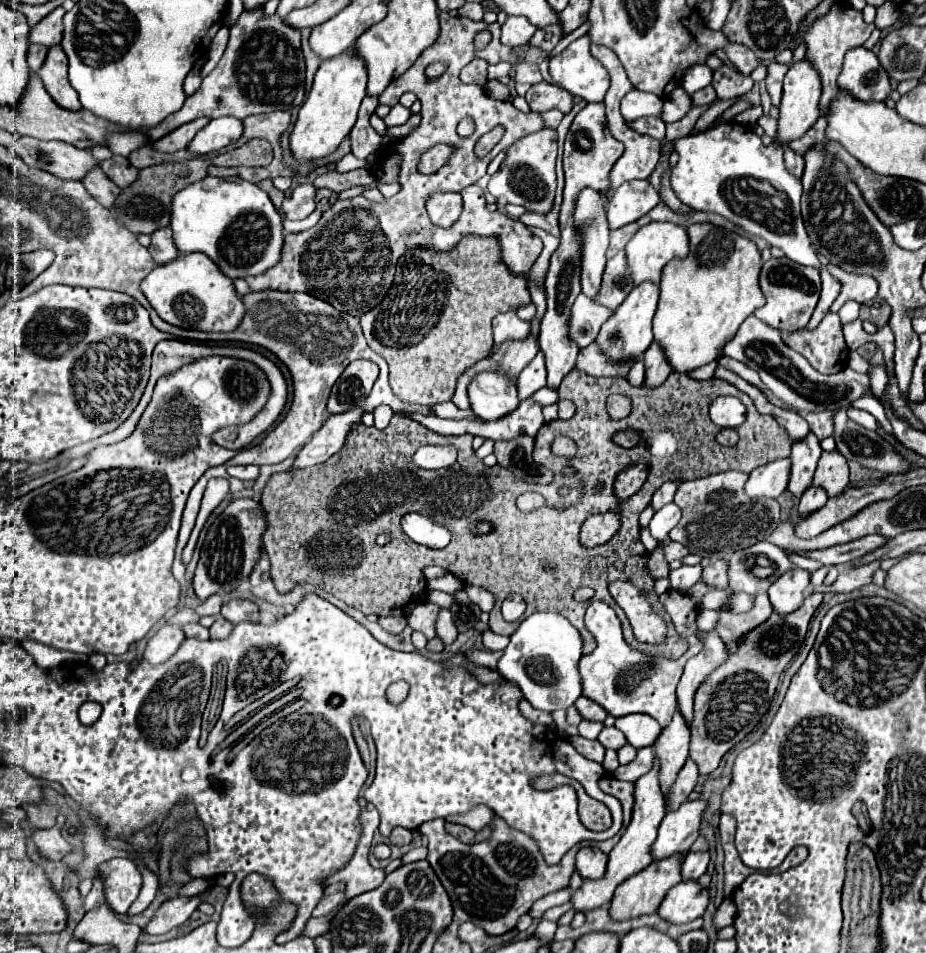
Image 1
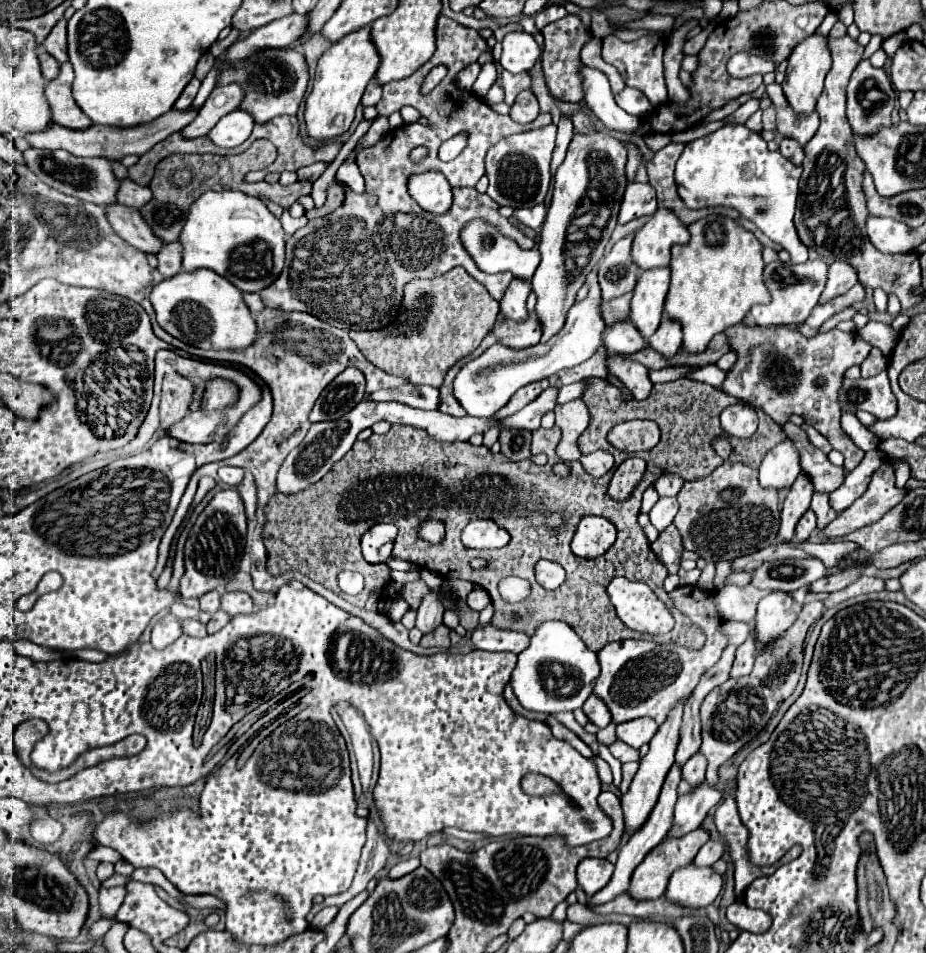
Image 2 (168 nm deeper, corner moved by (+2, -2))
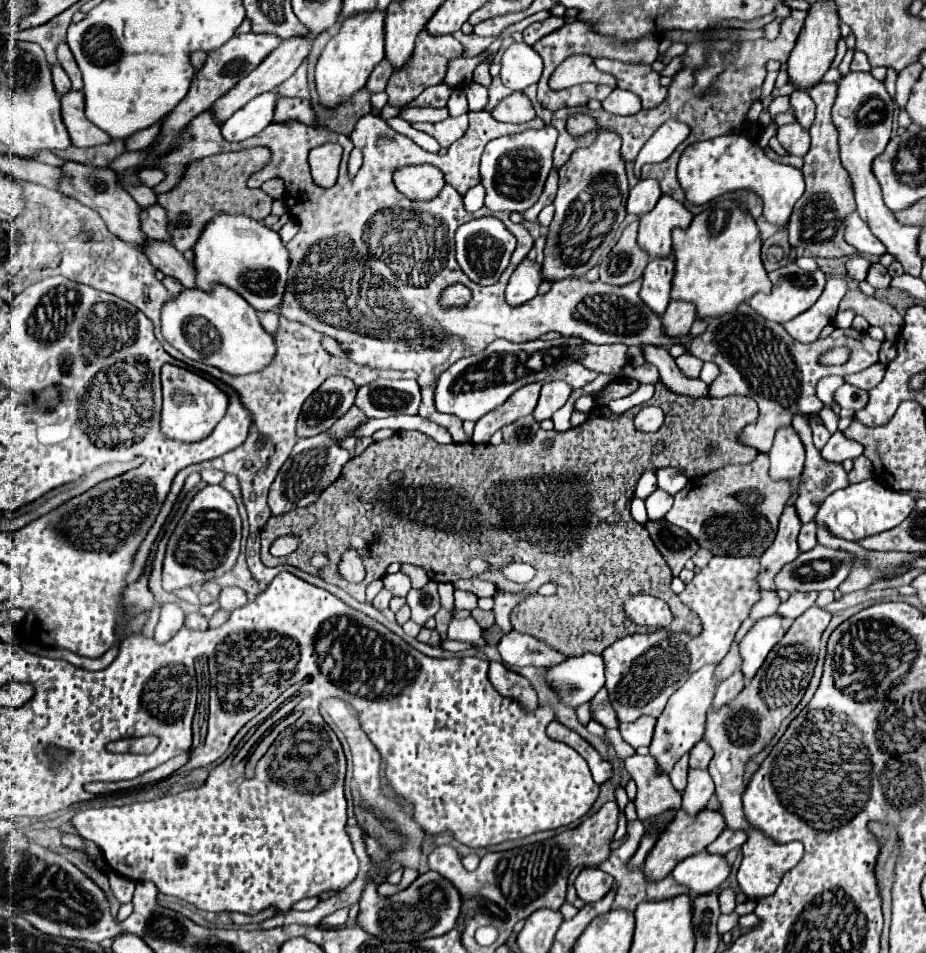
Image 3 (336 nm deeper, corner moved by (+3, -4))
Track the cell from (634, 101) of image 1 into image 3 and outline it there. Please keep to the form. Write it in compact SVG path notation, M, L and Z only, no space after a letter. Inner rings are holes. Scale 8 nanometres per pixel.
M615 87L613 93L601 105L605 111L609 111L613 115L633 115L633 113L641 111L641 99L635 93L621 91L619 87Z

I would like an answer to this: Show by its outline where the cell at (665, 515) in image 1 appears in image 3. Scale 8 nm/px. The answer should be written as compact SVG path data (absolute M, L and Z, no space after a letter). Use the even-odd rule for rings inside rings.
M657 489L655 493L651 493L645 499L645 507L647 507L647 515L651 521L661 521L661 519L665 519L669 509L673 507L673 497L669 493Z

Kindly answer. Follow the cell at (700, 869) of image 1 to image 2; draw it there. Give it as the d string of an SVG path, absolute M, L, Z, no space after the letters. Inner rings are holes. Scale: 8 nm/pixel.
M708 841L696 855L694 863L698 863L698 867L706 867L706 865L714 865L726 851L726 845L722 841Z

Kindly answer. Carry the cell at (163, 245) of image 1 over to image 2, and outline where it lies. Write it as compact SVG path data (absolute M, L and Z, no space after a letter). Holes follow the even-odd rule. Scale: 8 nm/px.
M182 243L164 245L158 253L158 271L164 279L170 279L182 271Z

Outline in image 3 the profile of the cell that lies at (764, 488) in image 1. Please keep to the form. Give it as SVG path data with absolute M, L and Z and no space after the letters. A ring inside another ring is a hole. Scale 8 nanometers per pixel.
M793 427L779 429L773 441L773 447L769 451L771 467L769 477L775 481L791 481L801 475L803 461L805 461L805 447Z

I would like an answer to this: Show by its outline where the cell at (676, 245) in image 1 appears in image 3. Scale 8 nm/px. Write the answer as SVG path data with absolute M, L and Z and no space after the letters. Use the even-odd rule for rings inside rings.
M663 195L655 209L641 215L639 219L639 247L651 257L669 257L671 255L671 231L675 227L687 229L693 215L673 197Z

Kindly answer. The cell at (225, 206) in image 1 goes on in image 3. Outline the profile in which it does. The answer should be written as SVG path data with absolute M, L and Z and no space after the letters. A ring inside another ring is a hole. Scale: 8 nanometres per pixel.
M217 213L201 231L193 245L193 265L197 273L197 287L209 291L213 283L227 285L239 293L251 307L259 311L277 309L287 283L289 253L281 243L277 231L269 229L263 221L245 217L243 213Z

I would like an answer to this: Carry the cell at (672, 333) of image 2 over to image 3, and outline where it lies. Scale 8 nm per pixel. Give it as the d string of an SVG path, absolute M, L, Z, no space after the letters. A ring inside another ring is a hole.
M671 301L667 311L661 317L663 323L663 333L667 337L681 339L689 333L691 325L695 321L695 307L685 301Z

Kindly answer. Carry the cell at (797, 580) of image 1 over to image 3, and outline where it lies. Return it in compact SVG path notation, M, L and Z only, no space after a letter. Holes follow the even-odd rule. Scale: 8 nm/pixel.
M777 613L763 617L763 619L755 621L755 625L749 629L749 633L739 643L739 651L743 657L741 671L745 675L745 683L749 683L749 679L753 679L757 669L763 665L767 653L783 639L783 635L789 627L785 621L787 619Z

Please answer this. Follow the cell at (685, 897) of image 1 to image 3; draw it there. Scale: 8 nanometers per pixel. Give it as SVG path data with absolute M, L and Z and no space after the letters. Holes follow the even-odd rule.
M701 851L677 863L671 875L679 885L685 885L695 895L707 895L727 879L729 869L731 867L725 863L721 855Z

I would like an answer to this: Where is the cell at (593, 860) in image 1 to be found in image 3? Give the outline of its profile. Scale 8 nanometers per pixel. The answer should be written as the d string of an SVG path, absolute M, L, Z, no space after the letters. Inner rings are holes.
M593 867L583 869L575 881L577 895L585 903L599 901L611 887L613 887L613 877L609 877L609 873L601 871L601 869L593 869Z

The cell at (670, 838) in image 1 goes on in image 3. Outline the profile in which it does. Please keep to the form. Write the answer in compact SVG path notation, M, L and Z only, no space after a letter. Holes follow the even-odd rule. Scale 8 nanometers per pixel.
M689 769L681 809L685 813L689 813L689 815L697 815L701 809L707 807L707 801L711 799L713 791L715 791L715 785L713 785L713 781L709 777L709 771Z

